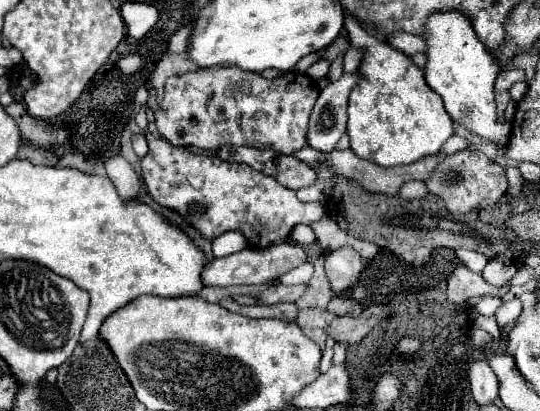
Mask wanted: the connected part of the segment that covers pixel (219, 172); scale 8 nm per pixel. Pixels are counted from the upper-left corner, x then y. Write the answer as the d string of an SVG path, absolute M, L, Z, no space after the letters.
M149 133L145 137L149 141L149 153L141 159L141 169L151 197L179 211L209 239L239 229L253 247L265 249L275 241L285 241L297 223L313 223L327 215L325 203L301 203L295 191L247 165L229 163L217 155L197 155L165 139L155 139Z

